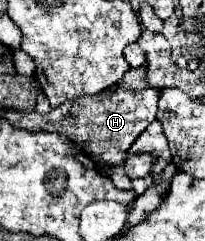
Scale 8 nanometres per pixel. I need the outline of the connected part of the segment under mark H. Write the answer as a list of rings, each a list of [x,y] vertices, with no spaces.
[[[131,68],[113,88],[107,88],[95,96],[81,96],[77,102],[67,102],[49,114],[23,114],[21,128],[29,132],[57,132],[73,140],[75,144],[87,144],[87,154],[99,155],[101,162],[123,164],[127,150],[141,136],[141,132],[155,120],[159,92],[147,82],[147,68]]]

